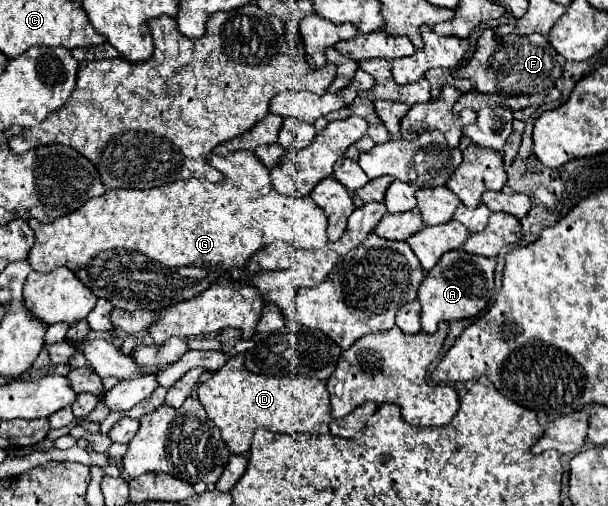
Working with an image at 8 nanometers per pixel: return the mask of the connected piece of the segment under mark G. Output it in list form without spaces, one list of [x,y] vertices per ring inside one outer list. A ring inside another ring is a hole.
[[[236,151],[226,157],[210,155],[208,161],[212,165],[208,163],[208,171],[214,173],[211,183],[190,179],[148,191],[114,189],[86,201],[82,209],[58,217],[48,225],[30,219],[28,223],[36,235],[36,243],[28,255],[32,269],[50,273],[56,267],[68,267],[88,289],[108,299],[116,309],[130,313],[144,309],[160,311],[206,291],[222,273],[244,269],[256,249],[268,247],[278,239],[296,249],[322,249],[328,243],[326,213],[310,197],[296,199],[276,193],[270,181],[270,169],[252,151]]]

